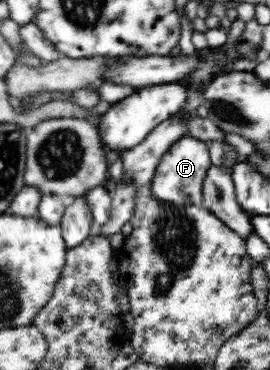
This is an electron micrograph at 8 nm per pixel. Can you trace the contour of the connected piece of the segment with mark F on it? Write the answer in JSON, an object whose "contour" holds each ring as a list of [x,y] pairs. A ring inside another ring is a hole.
{"contour":[[[190,135],[174,142],[172,147],[163,155],[154,174],[152,191],[154,197],[172,206],[196,207],[202,206],[204,199],[204,180],[208,169],[212,166],[209,142],[196,139]]]}

